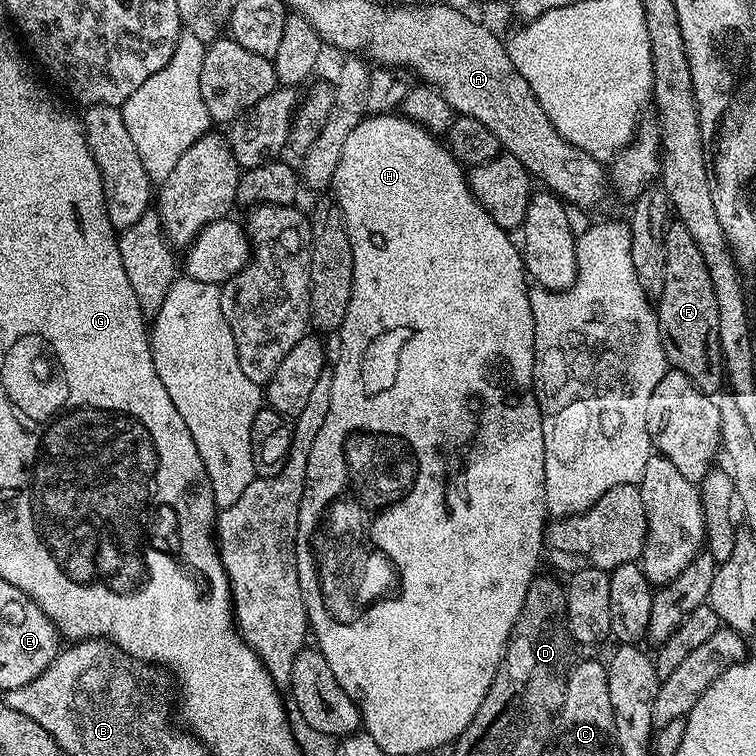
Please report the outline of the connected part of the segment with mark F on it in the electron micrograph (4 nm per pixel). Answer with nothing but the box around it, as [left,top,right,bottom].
[655,222,726,394]

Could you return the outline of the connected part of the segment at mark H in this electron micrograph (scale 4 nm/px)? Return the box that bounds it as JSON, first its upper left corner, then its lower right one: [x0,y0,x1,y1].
[300,118,550,754]

